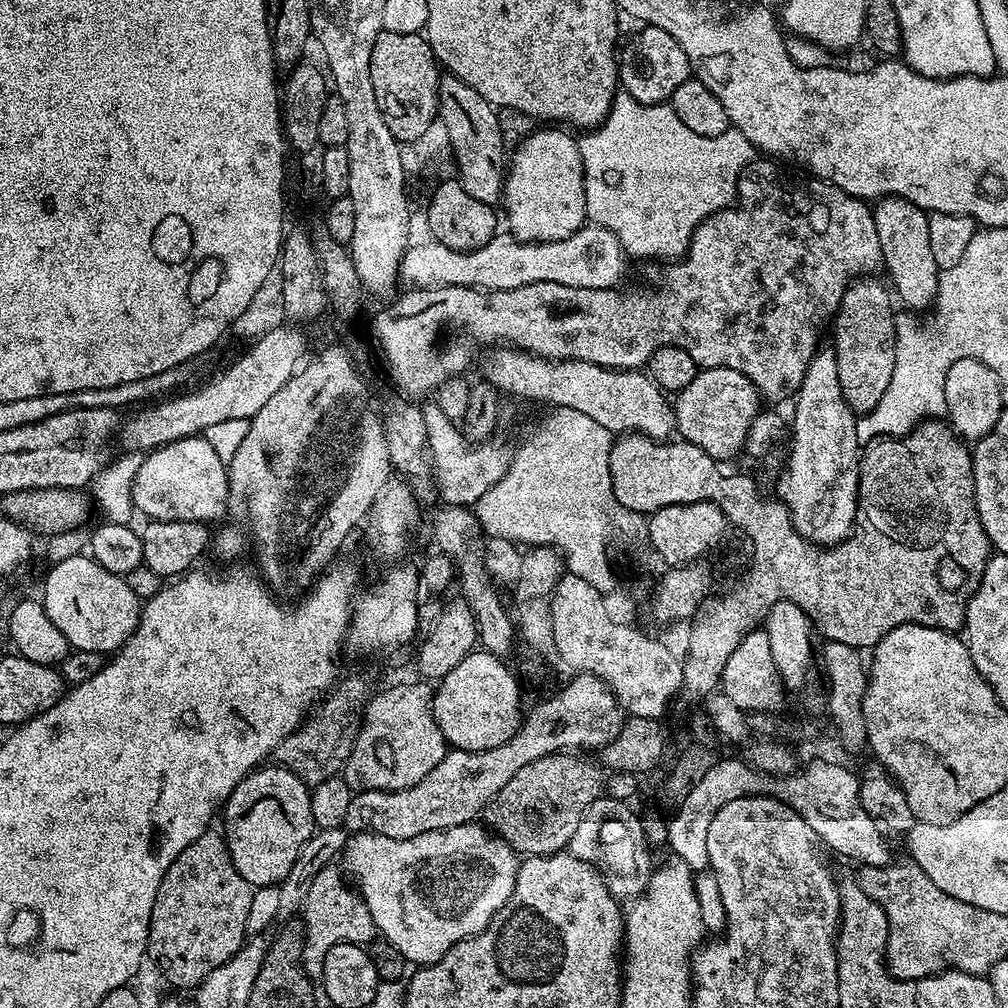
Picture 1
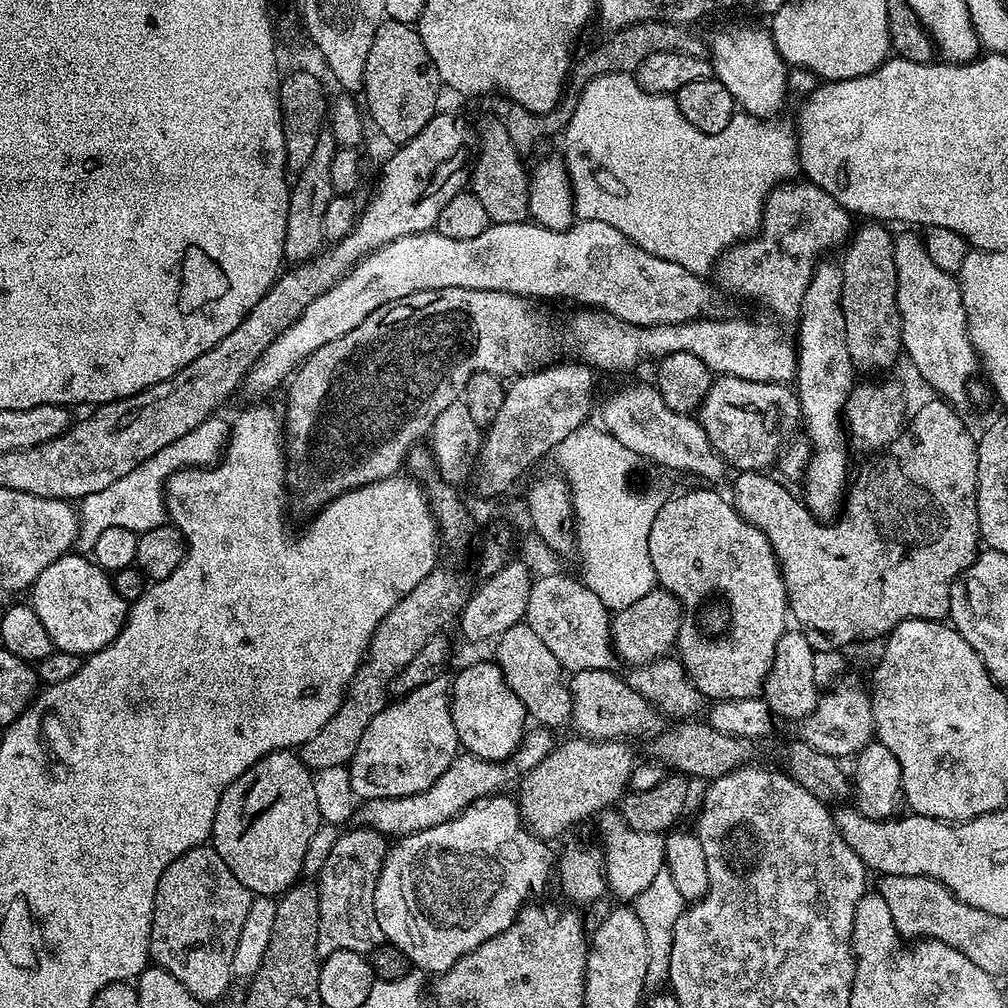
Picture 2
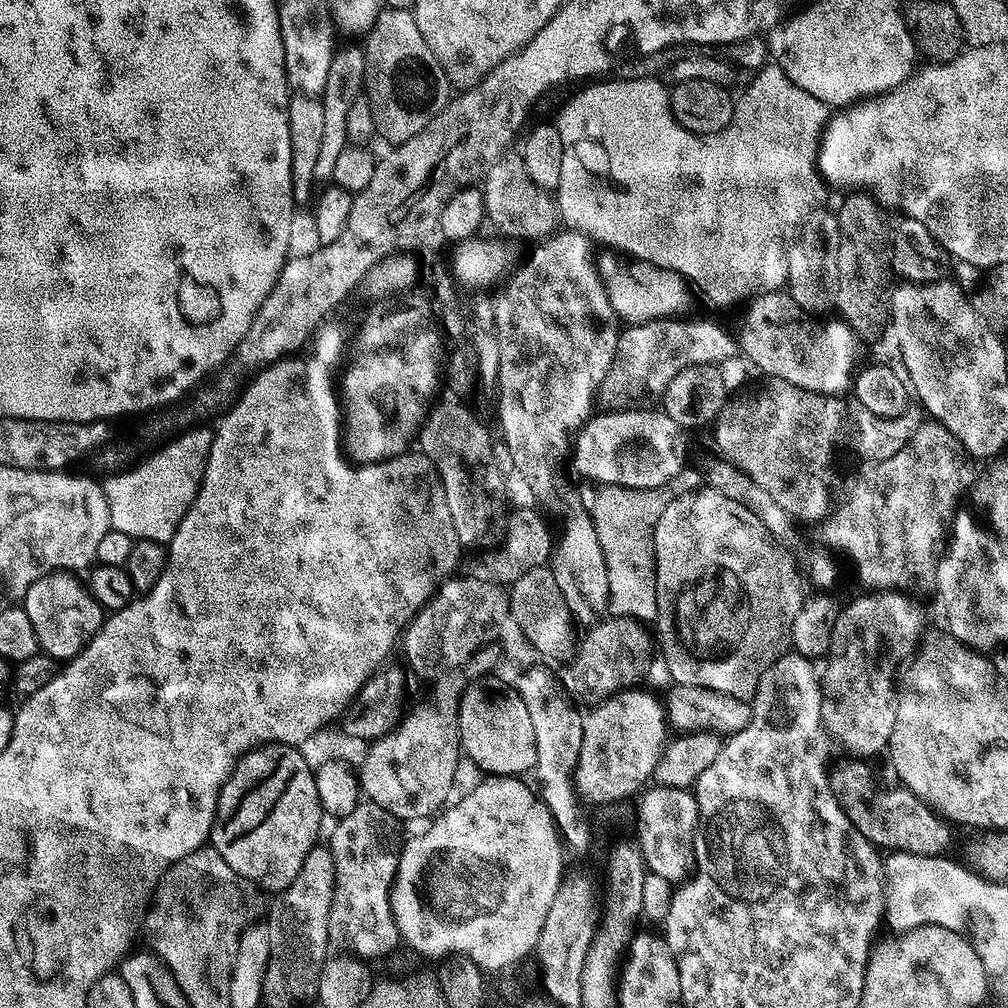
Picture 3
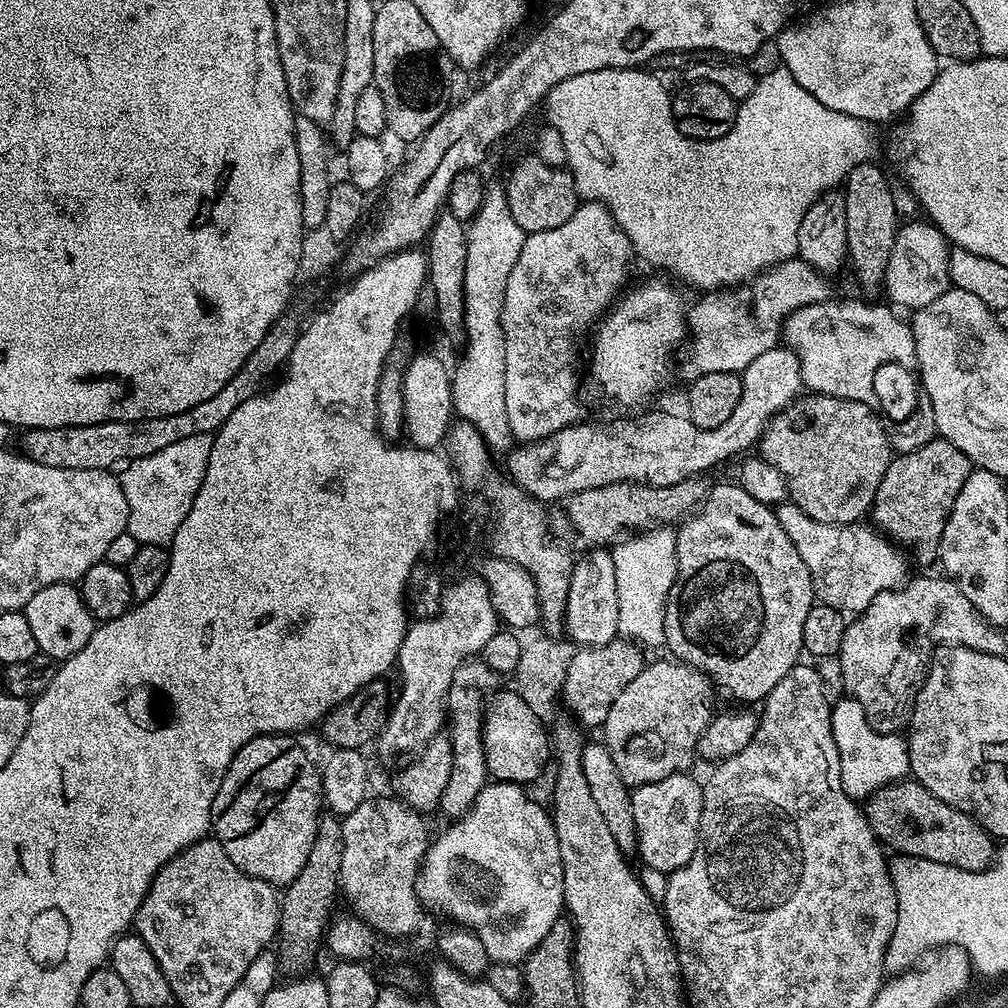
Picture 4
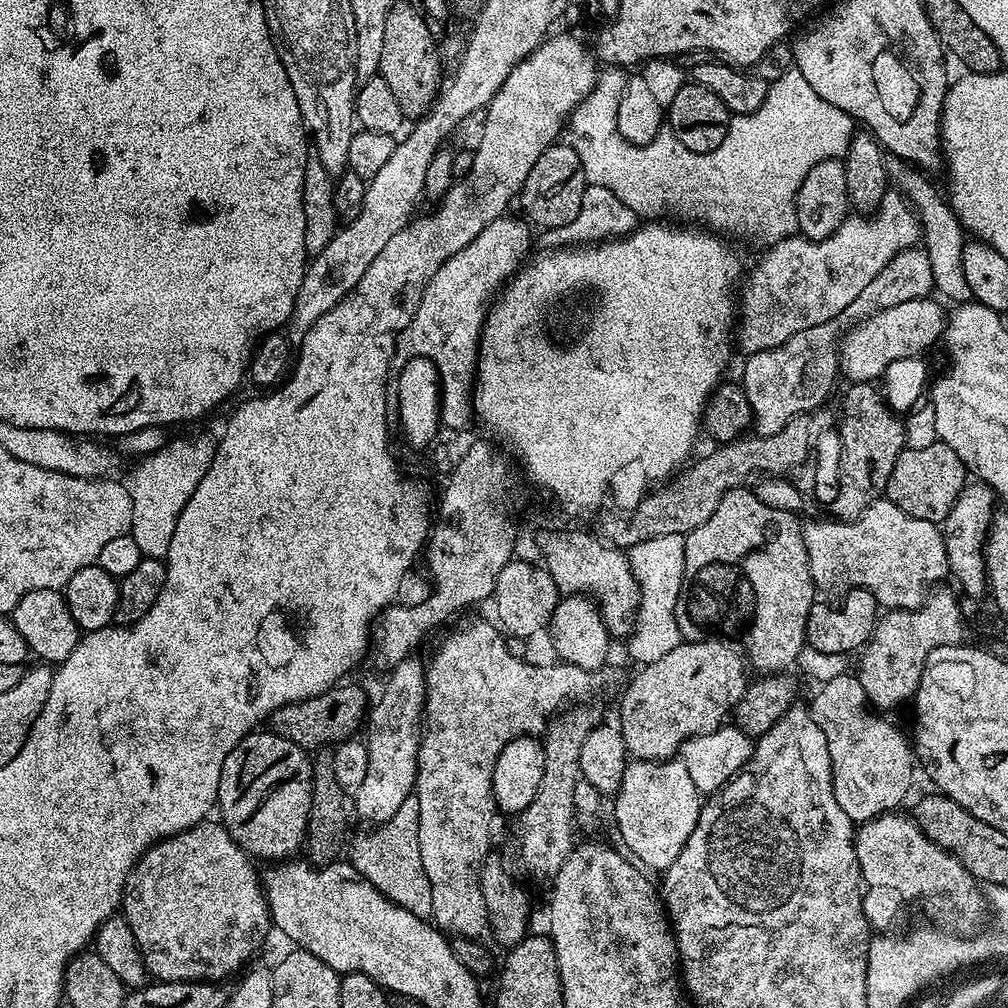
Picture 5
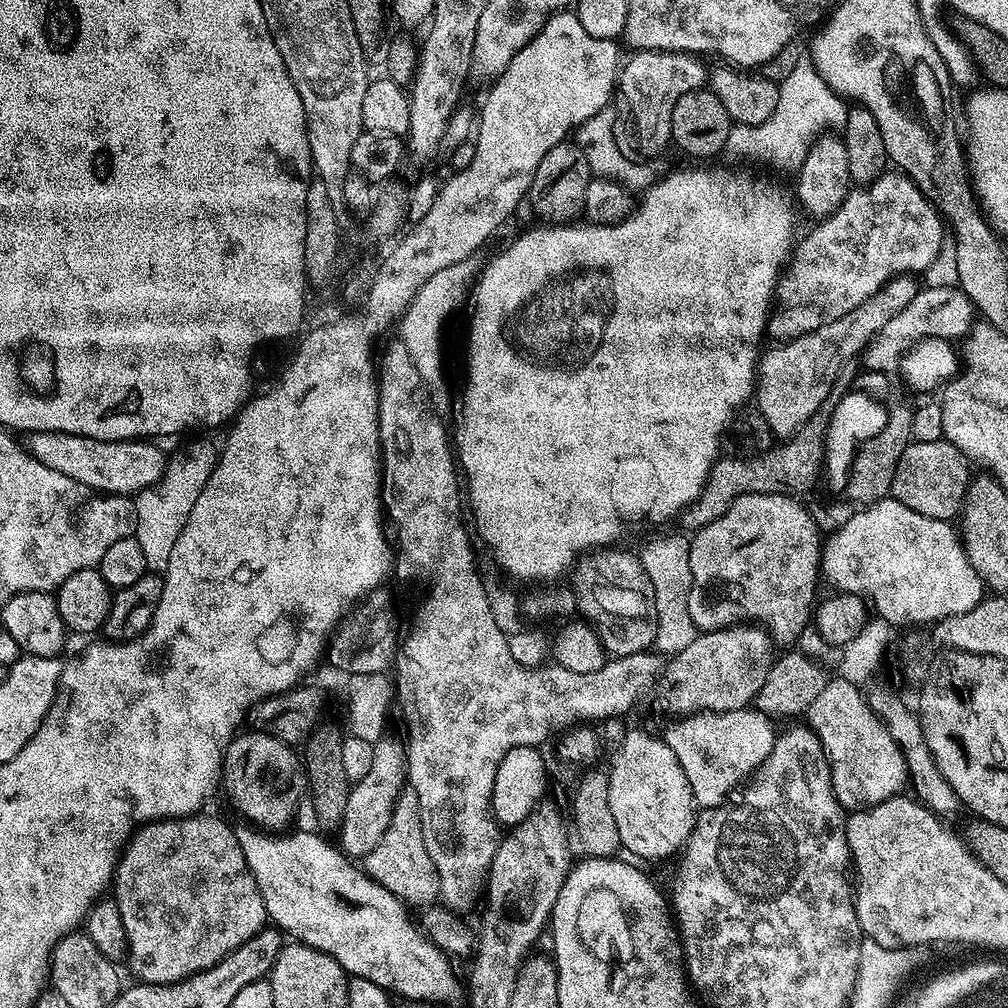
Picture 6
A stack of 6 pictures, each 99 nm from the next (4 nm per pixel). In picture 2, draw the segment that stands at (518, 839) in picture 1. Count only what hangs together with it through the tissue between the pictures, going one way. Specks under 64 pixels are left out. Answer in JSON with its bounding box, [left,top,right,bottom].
[519,739,634,842]

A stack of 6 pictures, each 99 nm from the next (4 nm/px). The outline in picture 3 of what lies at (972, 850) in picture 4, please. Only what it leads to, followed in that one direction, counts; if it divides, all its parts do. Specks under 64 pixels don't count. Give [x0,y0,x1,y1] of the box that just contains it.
[830,758,952,856]

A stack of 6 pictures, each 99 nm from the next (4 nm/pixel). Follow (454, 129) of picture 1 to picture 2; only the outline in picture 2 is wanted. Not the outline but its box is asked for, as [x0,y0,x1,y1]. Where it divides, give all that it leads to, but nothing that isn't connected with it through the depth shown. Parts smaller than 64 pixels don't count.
[470,119,530,224]

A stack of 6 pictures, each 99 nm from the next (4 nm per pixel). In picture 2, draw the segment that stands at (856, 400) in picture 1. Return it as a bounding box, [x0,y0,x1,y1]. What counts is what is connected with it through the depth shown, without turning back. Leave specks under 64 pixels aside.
[840,222,901,372]

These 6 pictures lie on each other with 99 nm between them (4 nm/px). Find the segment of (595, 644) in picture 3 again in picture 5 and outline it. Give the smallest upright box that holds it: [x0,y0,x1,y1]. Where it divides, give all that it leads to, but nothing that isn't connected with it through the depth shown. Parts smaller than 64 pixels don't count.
[519,704,602,877]

